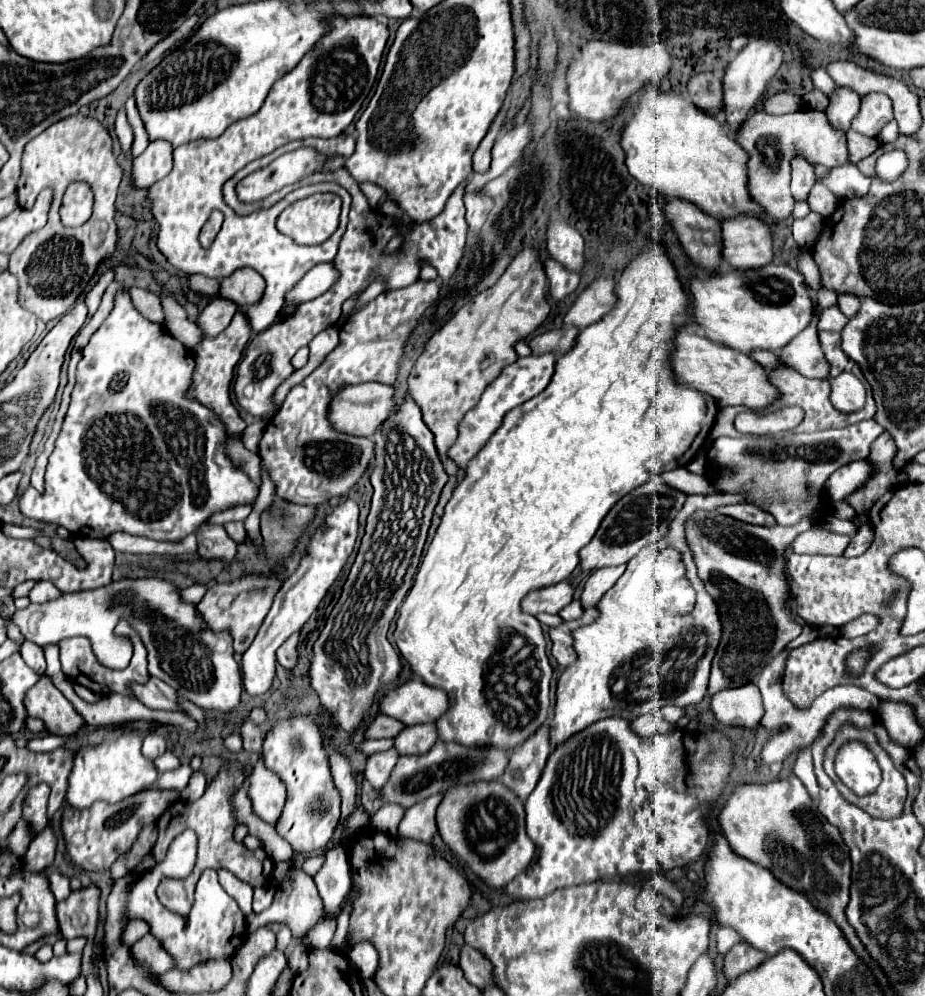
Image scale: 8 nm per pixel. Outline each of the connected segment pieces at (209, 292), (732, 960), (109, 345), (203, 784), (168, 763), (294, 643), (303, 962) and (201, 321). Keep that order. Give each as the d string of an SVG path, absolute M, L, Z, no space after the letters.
M192 276L190 278L190 284L188 284L194 292L198 292L198 294L202 294L202 296L214 296L214 294L218 294L218 280L210 280L210 278L206 278L206 276Z
M738 944L734 946L734 950L730 950L730 954L724 956L724 974L728 980L736 980L740 974L760 966L766 958L768 954L764 954L762 950L756 950L750 944Z
M118 294L116 296L116 304L114 310L110 312L110 316L104 320L104 324L92 334L88 346L84 348L82 360L78 362L78 372L76 372L76 386L72 390L72 402L68 408L68 414L64 418L64 426L62 432L56 440L56 448L50 456L48 468L46 468L46 488L42 494L38 494L36 490L28 488L22 492L20 498L20 510L24 516L28 518L38 518L44 522L52 522L56 526L64 526L70 530L70 534L74 536L84 536L84 538L108 538L112 532L126 532L132 536L144 536L144 538L152 538L152 540L160 540L160 542L180 542L184 540L188 534L196 532L196 528L200 524L204 524L206 520L212 518L212 514L230 510L234 506L254 506L256 498L258 498L258 486L250 480L250 476L238 468L234 464L234 460L228 456L226 446L228 446L228 438L236 438L242 440L242 434L228 434L226 424L204 404L200 404L198 400L188 400L186 394L192 386L192 374L194 374L196 362L194 356L190 354L190 350L170 338L170 334L166 334L166 328L158 326L156 322L150 322L148 318L144 318L128 300L128 294Z
M194 772L191 776L188 785L181 792L181 799L185 802L195 802L205 792L207 787L207 780L202 772Z
M166 752L166 754L158 756L158 758L154 760L154 764L158 766L158 772L162 774L162 772L166 772L166 770L176 770L176 768L180 766L180 760L178 760L172 752Z
M292 634L286 644L282 644L278 648L278 662L284 666L284 668L294 668L296 662L298 662L298 634Z
M296 942L288 952L288 966L292 974L300 974L308 968L308 950L302 944Z
M216 296L210 300L210 304L200 312L198 316L198 326L202 326L202 332L206 336L218 336L232 320L236 310L236 304L232 300L226 300L222 296Z

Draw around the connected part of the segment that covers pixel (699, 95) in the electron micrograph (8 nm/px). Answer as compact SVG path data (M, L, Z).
M712 72L696 74L688 82L688 96L690 102L702 108L704 112L712 112L716 108L722 108L722 80L716 78Z

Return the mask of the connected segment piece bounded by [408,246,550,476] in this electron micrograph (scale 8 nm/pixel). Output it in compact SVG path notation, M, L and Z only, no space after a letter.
M528 246L510 262L506 272L490 290L462 306L426 344L424 354L410 372L408 386L414 402L422 410L426 426L436 436L436 448L448 476L458 472L458 464L448 458L448 448L458 438L460 420L476 406L484 388L498 378L502 368L518 360L514 344L528 338L546 320L548 312L544 264L538 250Z

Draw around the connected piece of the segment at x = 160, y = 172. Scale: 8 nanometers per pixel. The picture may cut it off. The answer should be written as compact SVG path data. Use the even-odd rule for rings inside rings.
M154 140L150 146L132 162L132 186L146 189L162 180L172 170L172 144L166 140Z

